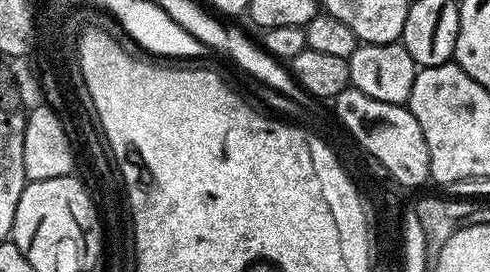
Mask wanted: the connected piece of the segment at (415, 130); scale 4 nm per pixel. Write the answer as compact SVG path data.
M356 88L340 91L340 95L333 98L334 113L338 121L371 153L373 160L384 161L398 177L409 186L417 184L425 186L430 181L430 160L428 159L428 143L424 143L424 131L420 131L420 123L416 123L416 115L412 115L406 105L396 103L380 103L380 99L372 99L372 95L364 95L364 91Z

